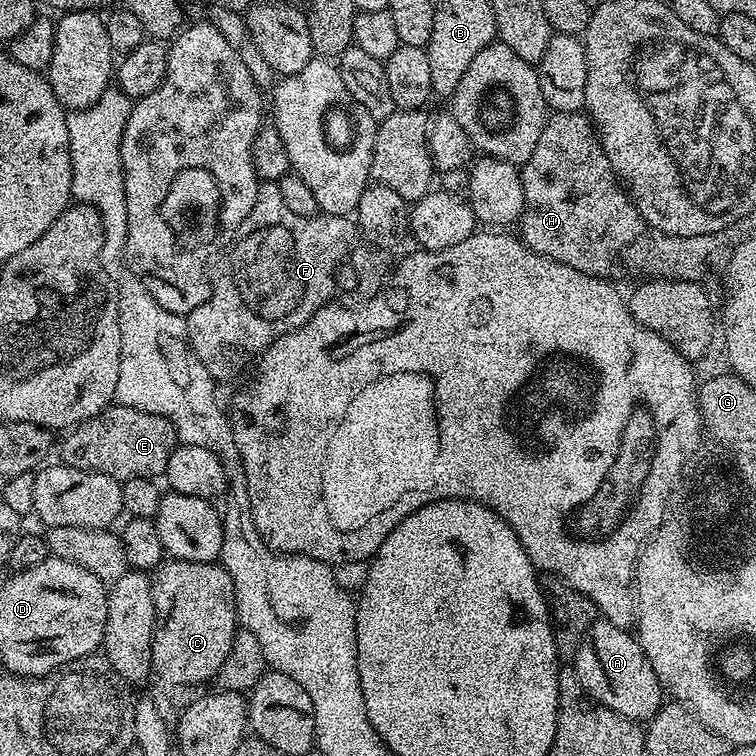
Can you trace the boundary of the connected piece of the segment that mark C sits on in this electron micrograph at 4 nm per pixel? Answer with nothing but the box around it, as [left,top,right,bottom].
[151,559,238,684]

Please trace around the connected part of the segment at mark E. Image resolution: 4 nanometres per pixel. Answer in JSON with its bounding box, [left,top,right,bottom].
[59,403,176,481]

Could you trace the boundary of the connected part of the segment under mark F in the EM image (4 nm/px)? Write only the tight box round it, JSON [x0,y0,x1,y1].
[187,183,358,382]

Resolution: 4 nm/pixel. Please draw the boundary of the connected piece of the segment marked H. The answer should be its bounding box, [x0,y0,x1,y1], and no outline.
[518,113,646,272]

